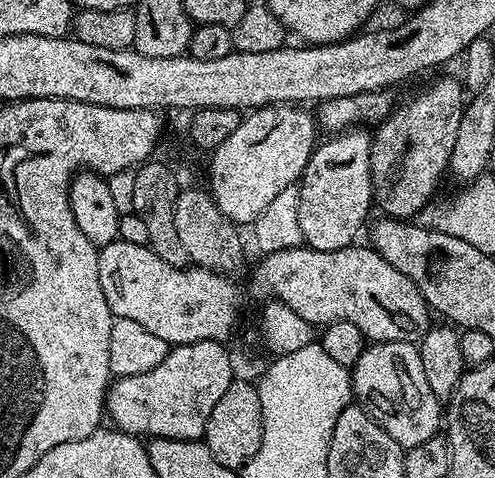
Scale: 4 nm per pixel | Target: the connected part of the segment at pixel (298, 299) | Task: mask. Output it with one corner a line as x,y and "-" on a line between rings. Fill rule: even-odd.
307,246
269,252
252,280
265,288
271,299
280,300
298,317
313,326
349,320
362,330
365,341
406,340
418,342
430,327
430,309
418,286
406,278
371,246
353,246
319,252

